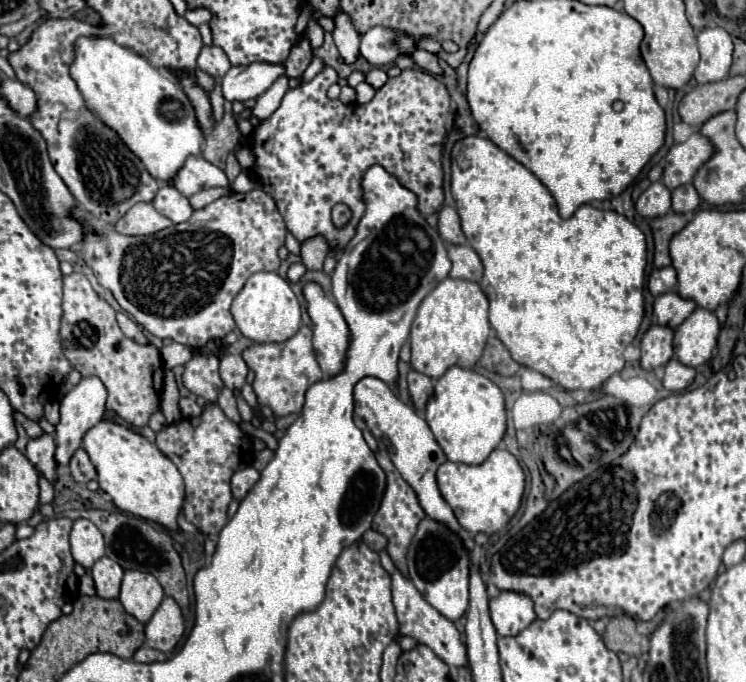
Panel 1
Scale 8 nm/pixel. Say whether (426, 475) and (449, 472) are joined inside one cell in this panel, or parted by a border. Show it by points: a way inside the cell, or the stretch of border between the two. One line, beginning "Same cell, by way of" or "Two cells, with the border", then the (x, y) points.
Two cells, with the border (447, 460), (440, 465), (436, 473), (440, 493), (446, 500), (446, 503), (452, 508), (458, 523), (473, 536)

